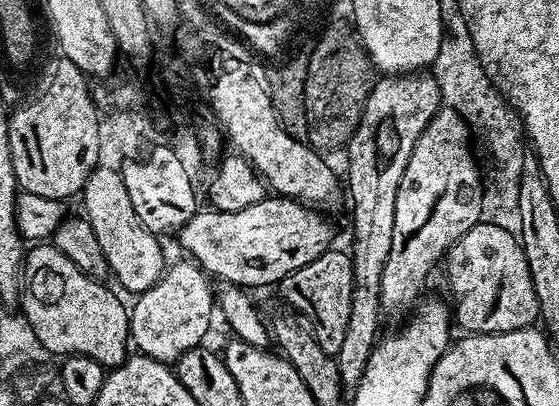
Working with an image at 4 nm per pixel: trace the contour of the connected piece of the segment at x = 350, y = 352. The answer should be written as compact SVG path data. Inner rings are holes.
M387 74L376 79L365 102L360 124L345 145L345 188L355 207L351 212L351 236L355 241L349 247L353 286L349 326L345 326L345 339L341 342L341 350L335 356L335 361L339 363L341 382L347 390L354 390L357 382L361 382L369 354L380 335L381 274L389 258L389 246L393 246L393 210L397 206L397 186L401 182L401 174L405 174L405 166L409 162L409 154L413 154L417 138L421 138L425 126L441 107L439 81L434 75L423 75L427 74Z

